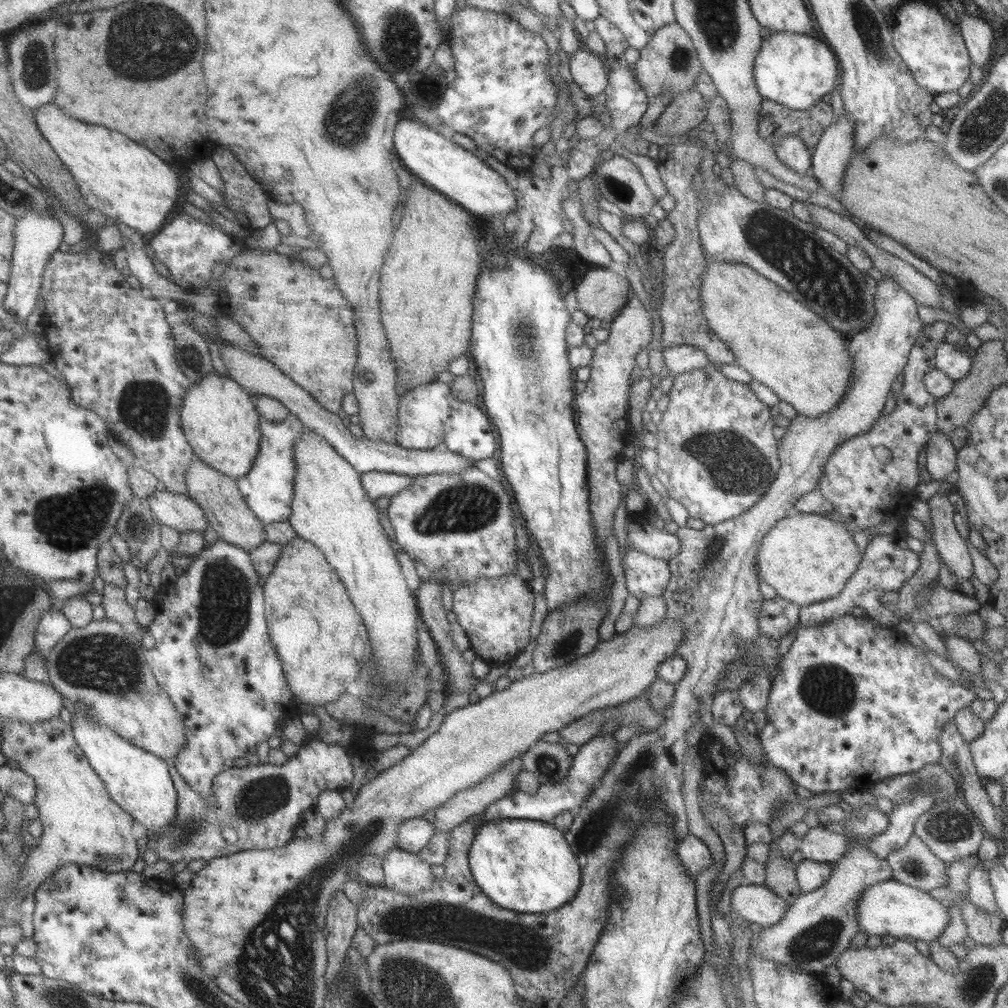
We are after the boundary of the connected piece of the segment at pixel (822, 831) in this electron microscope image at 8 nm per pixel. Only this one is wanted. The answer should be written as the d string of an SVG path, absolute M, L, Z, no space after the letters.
M818 825L809 828L802 838L799 851L804 859L827 863L840 860L851 848L851 836L848 833L839 834Z

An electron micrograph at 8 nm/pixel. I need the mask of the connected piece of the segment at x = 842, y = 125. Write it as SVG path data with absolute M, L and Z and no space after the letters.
M845 114L820 137L811 158L812 176L836 198L842 193L846 169L853 154L853 120Z

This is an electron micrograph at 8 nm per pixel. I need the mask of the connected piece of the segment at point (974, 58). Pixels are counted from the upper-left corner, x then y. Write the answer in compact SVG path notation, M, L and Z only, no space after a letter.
M966 12L959 17L958 26L964 34L966 49L972 65L982 69L990 60L994 32L992 26L977 13Z

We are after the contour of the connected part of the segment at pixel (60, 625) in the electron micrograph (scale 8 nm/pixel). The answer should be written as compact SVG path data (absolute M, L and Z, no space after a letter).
M48 609L41 614L38 628L33 632L36 650L47 657L61 638L72 628L69 618L58 609Z

